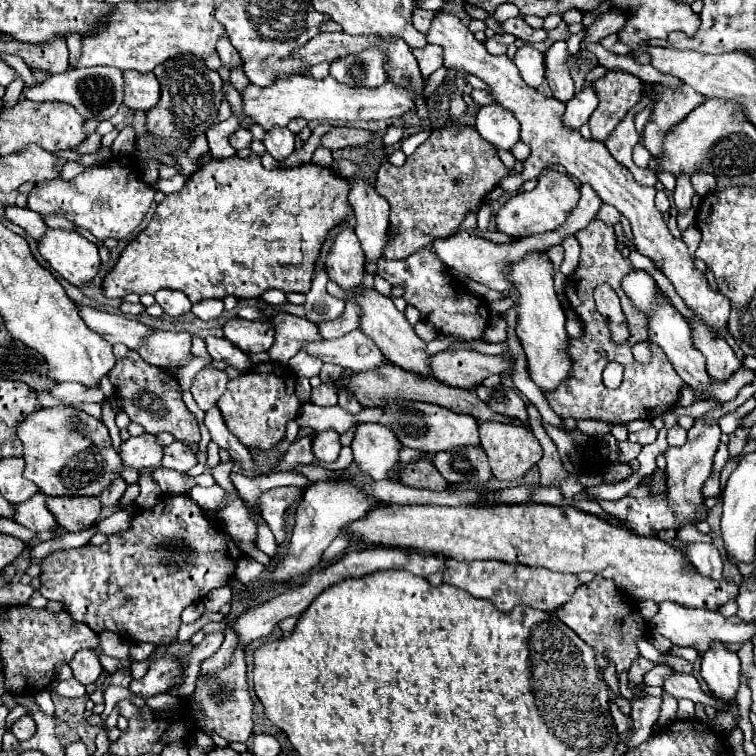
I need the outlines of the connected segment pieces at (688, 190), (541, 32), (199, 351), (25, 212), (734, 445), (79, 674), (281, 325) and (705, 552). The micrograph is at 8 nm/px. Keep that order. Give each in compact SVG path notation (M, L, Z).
M688 175L678 177L676 189L674 189L674 193L672 193L678 213L686 213L686 211L692 207L692 195L694 195L694 189L692 189L692 185L690 185L690 177L688 177Z
M514 17L514 19L508 19L502 23L502 31L504 33L510 33L518 39L522 39L524 43L536 43L536 41L546 41L548 37L548 31L546 29L532 29L530 25L526 25L524 19L520 17Z
M196 335L192 336L192 353L199 357L203 357L207 361L208 365L211 364L212 358L206 350L205 342L200 340L200 338Z
M6 207L6 217L14 223L14 225L20 225L32 239L40 239L46 231L46 225L42 221L42 217L36 213L36 211L30 211L28 207Z
M738 427L734 433L730 433L730 443L728 443L730 459L738 457L738 455L744 451L744 447L746 447L746 443L748 443L748 441L746 441L748 433L750 433L748 427Z
M80 649L74 659L70 661L70 667L72 667L72 673L74 677L84 683L84 685L90 685L98 679L98 675L102 673L102 663L100 663L100 655L98 651L94 649Z
M284 311L270 313L270 321L276 331L276 343L270 347L270 359L286 365L294 353L298 353L298 347L308 341L318 341L318 327L308 321L306 317L296 317Z
M686 543L684 551L692 565L702 573L712 579L722 579L722 559L718 549L712 543Z

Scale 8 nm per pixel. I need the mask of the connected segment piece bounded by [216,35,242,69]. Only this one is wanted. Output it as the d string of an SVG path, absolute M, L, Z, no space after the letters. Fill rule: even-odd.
M226 35L220 37L220 41L218 41L218 45L216 45L216 51L220 53L222 65L226 65L228 69L234 69L234 67L238 67L238 65L242 63L242 59L240 59L240 55L238 55L238 49L230 43L230 39L228 39Z

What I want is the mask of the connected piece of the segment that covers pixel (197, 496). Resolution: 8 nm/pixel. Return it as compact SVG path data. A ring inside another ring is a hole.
M196 485L196 487L190 489L188 495L190 495L202 509L214 511L214 513L218 513L220 507L222 507L222 503L228 501L228 493L226 493L220 485L212 485L212 487L200 487L200 485Z

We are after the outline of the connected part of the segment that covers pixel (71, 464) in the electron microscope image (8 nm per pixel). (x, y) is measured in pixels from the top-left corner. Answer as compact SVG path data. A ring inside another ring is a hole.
M58 405L30 413L18 425L18 439L24 445L24 477L34 481L46 495L100 495L124 467L122 459L118 459L118 453L112 447L106 425L84 411L76 413L74 407Z

